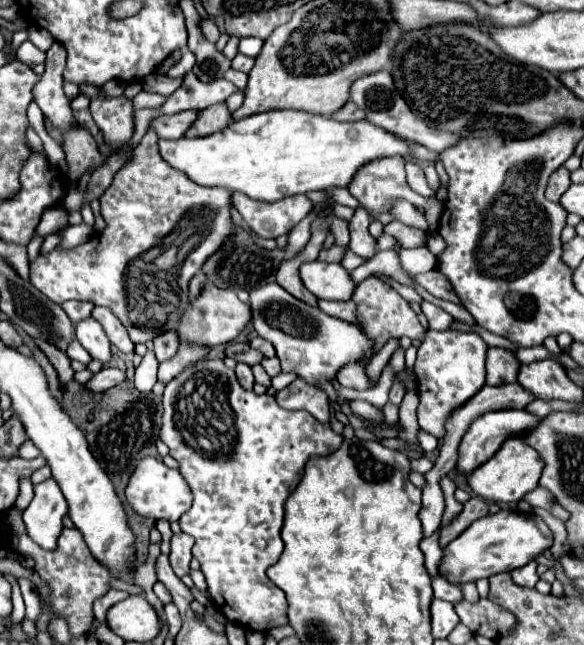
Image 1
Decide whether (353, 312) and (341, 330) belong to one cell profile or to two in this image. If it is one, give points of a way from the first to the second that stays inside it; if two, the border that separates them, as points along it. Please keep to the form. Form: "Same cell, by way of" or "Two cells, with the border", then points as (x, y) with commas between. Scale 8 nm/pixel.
Two cells, with the border (318, 306), (323, 313), (331, 317), (358, 325), (361, 331), (373, 341), (372, 350), (362, 360), (358, 360), (356, 364)

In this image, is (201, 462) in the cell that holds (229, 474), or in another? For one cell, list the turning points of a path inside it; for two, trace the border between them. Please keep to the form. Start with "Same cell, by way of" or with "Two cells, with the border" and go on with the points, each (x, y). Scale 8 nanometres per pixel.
Same cell, by way of (213, 469)

